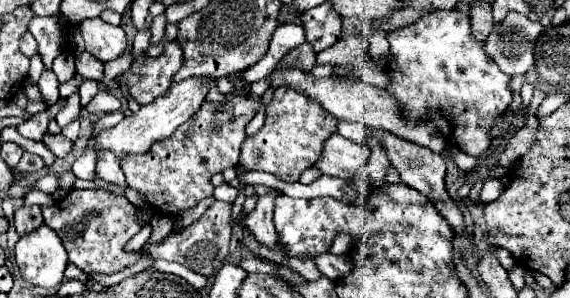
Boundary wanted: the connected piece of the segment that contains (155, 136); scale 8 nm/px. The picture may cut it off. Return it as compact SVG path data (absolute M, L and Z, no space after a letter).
M188 77L184 81L172 83L172 87L160 95L158 99L154 99L148 105L142 105L140 111L132 113L130 117L122 119L118 125L100 131L100 135L96 137L96 151L100 149L112 149L114 155L120 159L124 153L142 153L146 151L152 143L156 143L158 139L166 139L170 137L178 125L186 123L190 117L194 117L202 105L202 101L206 99L208 91L210 91L210 81L216 83L214 77Z

